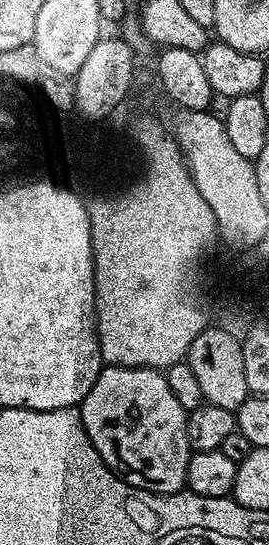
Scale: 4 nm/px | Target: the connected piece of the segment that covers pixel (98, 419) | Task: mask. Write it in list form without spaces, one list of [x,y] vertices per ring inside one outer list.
[[[126,366],[101,367],[90,394],[79,404],[82,426],[102,462],[130,486],[169,496],[185,491],[188,482],[188,463],[193,450],[188,437],[188,413],[178,406],[170,390],[167,375],[159,368],[127,368]]]

